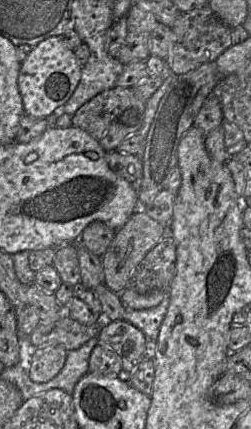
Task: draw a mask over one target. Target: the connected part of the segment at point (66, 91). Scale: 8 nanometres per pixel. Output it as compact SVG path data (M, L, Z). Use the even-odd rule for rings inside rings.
M51 36L32 47L20 65L17 80L25 114L47 118L56 113L74 93L81 78L81 68L73 50L60 36Z

